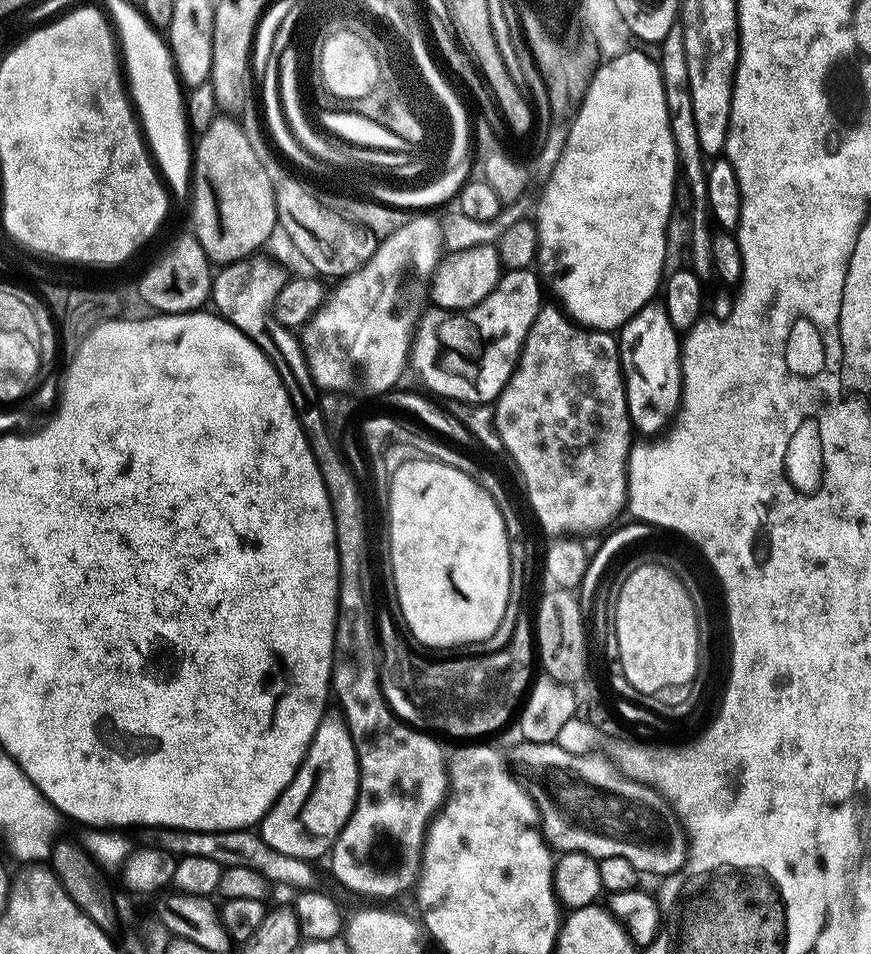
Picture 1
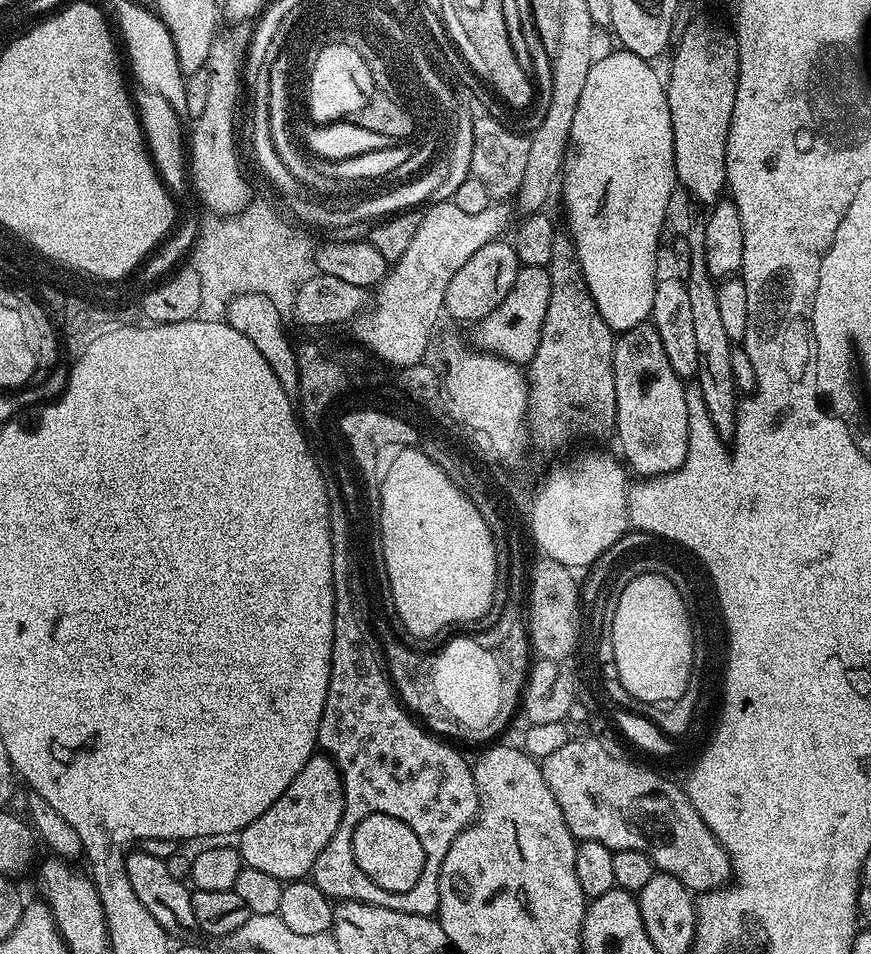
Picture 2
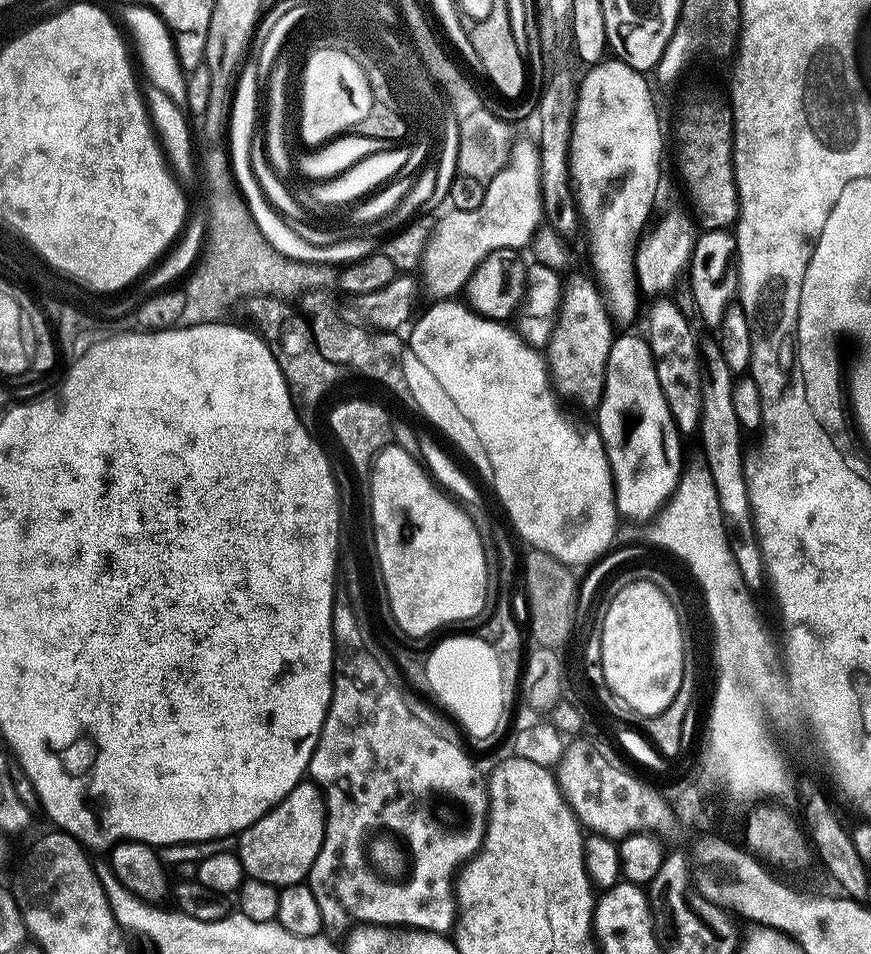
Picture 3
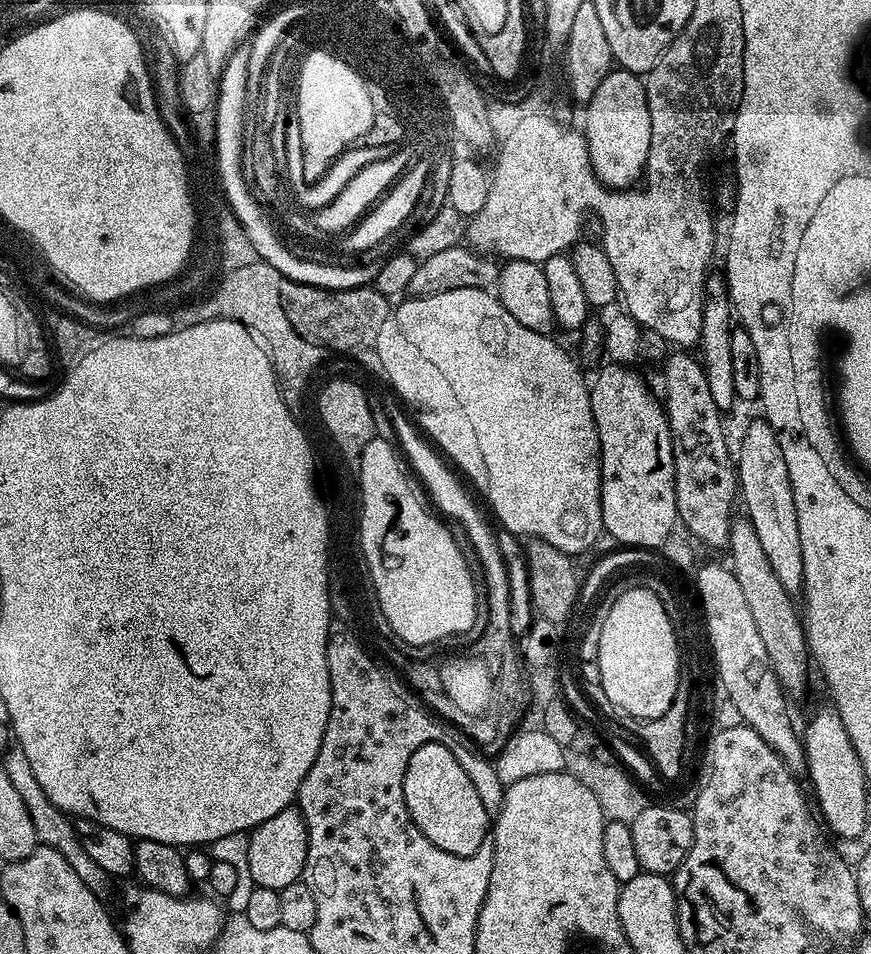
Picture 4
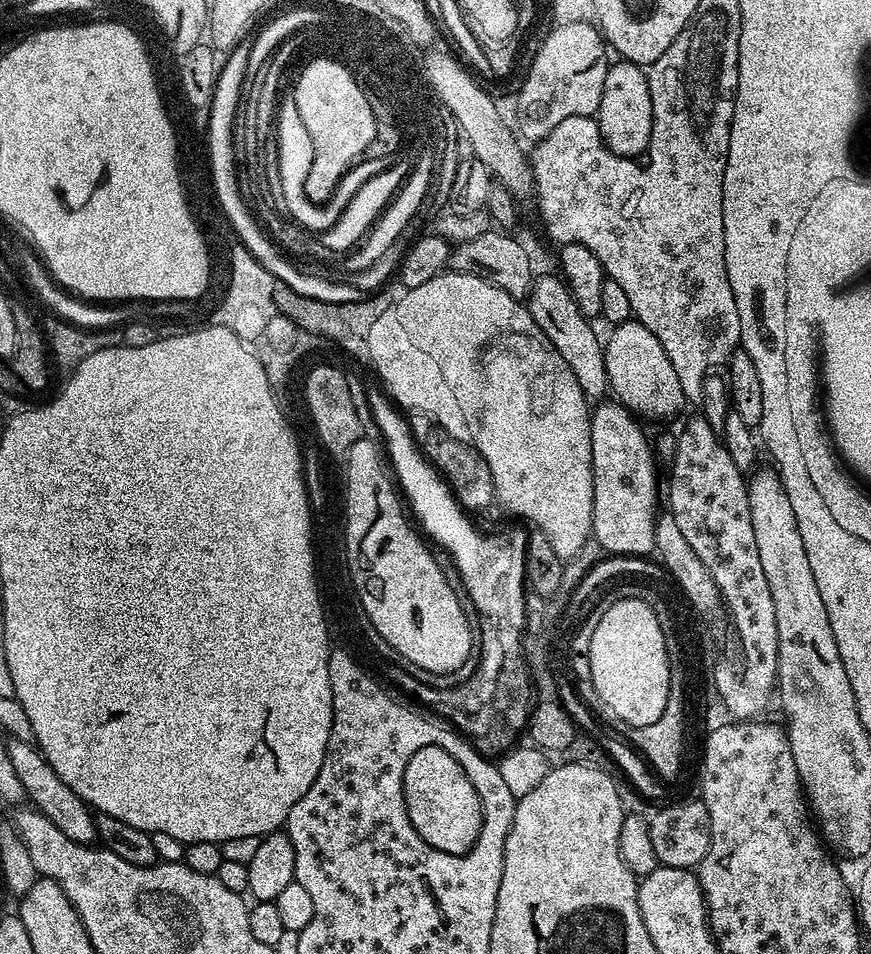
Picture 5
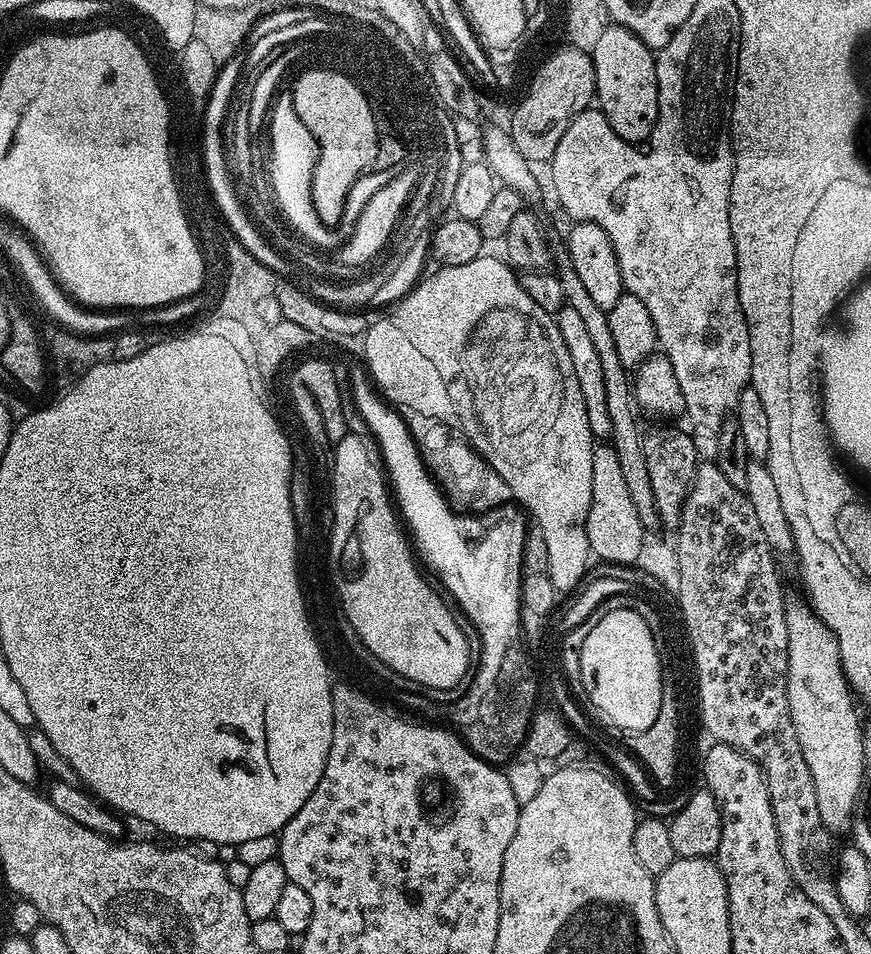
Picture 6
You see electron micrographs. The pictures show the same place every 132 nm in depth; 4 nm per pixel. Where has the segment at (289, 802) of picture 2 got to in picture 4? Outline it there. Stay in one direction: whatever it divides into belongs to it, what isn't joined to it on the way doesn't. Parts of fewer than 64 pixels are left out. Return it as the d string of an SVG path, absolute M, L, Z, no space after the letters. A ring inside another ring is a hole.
M289 806L284 808L278 814L274 814L274 818L266 818L266 822L262 822L258 827L252 829L248 841L250 842L250 848L248 850L248 870L246 873L247 879L250 878L251 882L257 888L275 888L277 890L290 886L296 880L301 879L305 875L306 865L308 862L308 827L304 822L304 815L300 813L299 807Z

